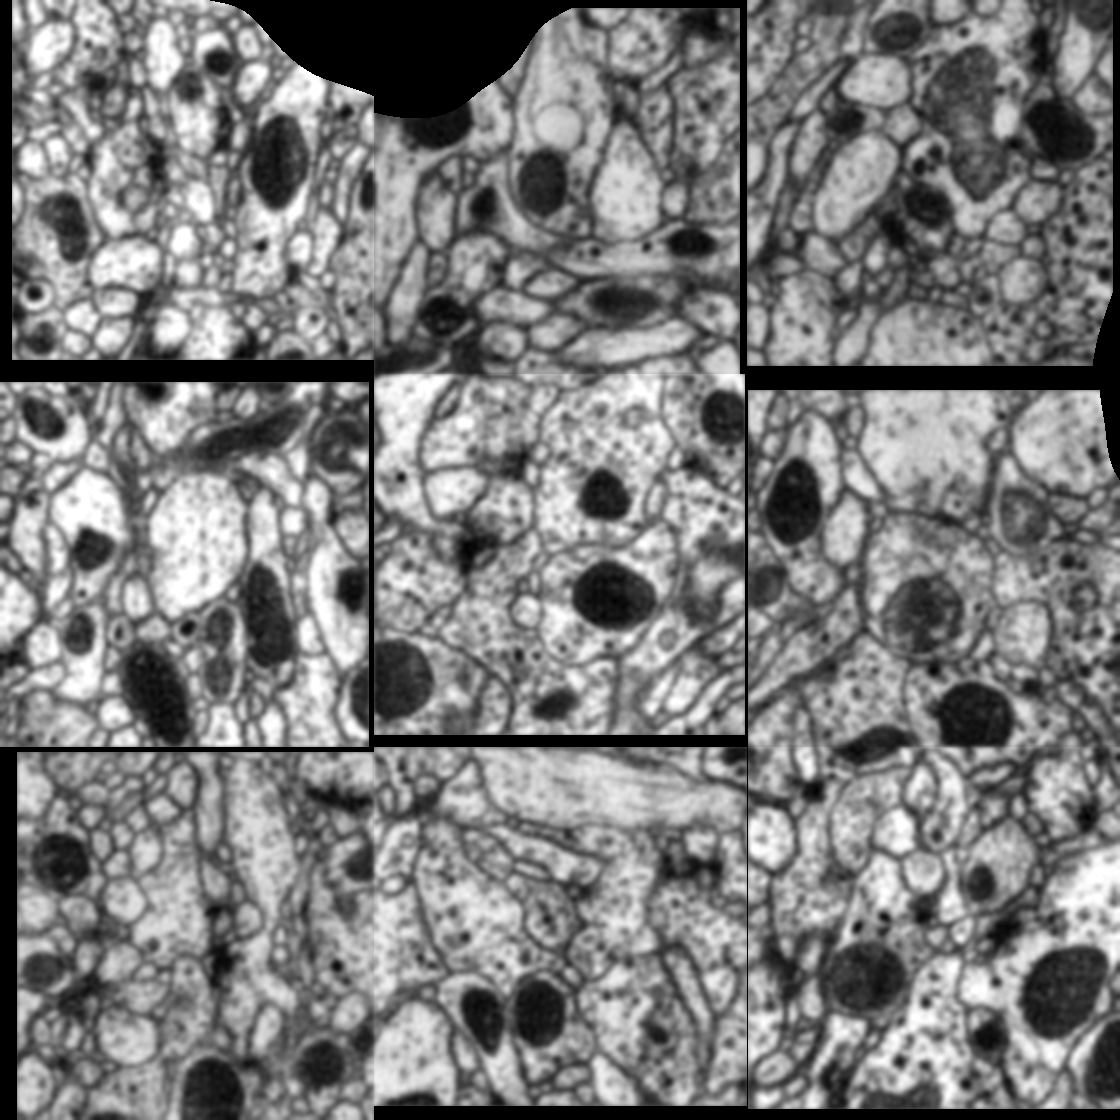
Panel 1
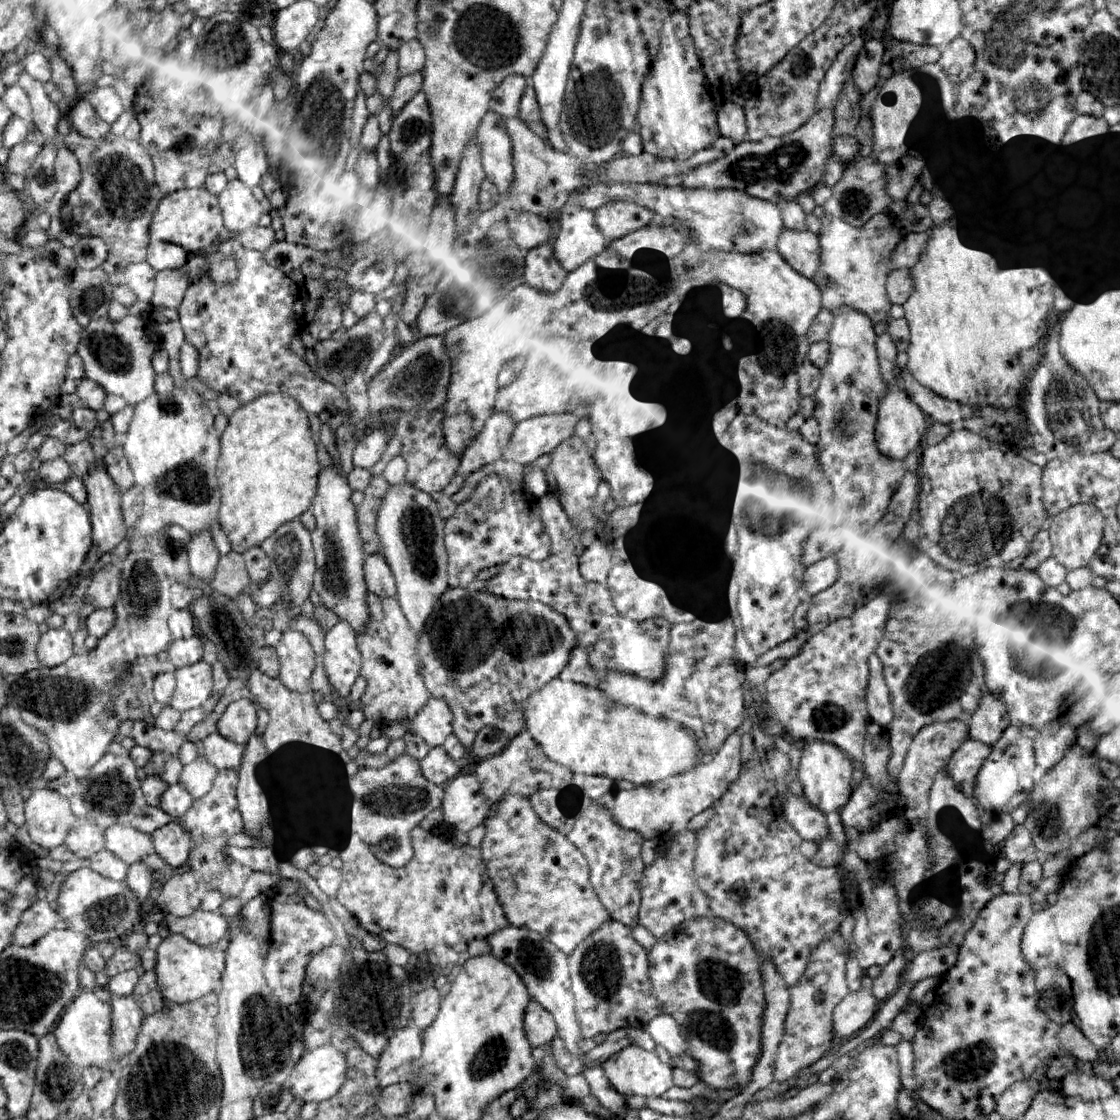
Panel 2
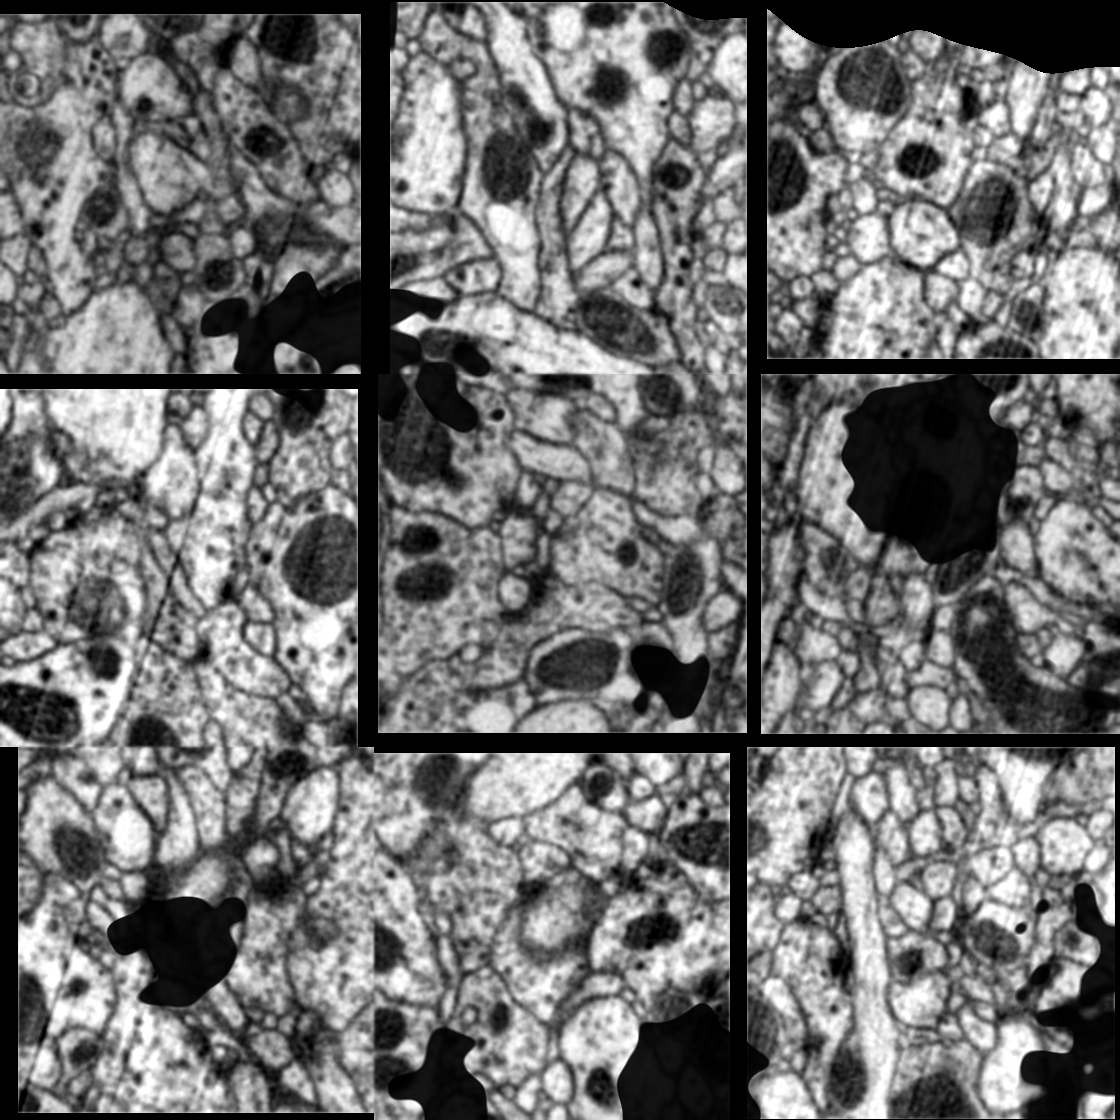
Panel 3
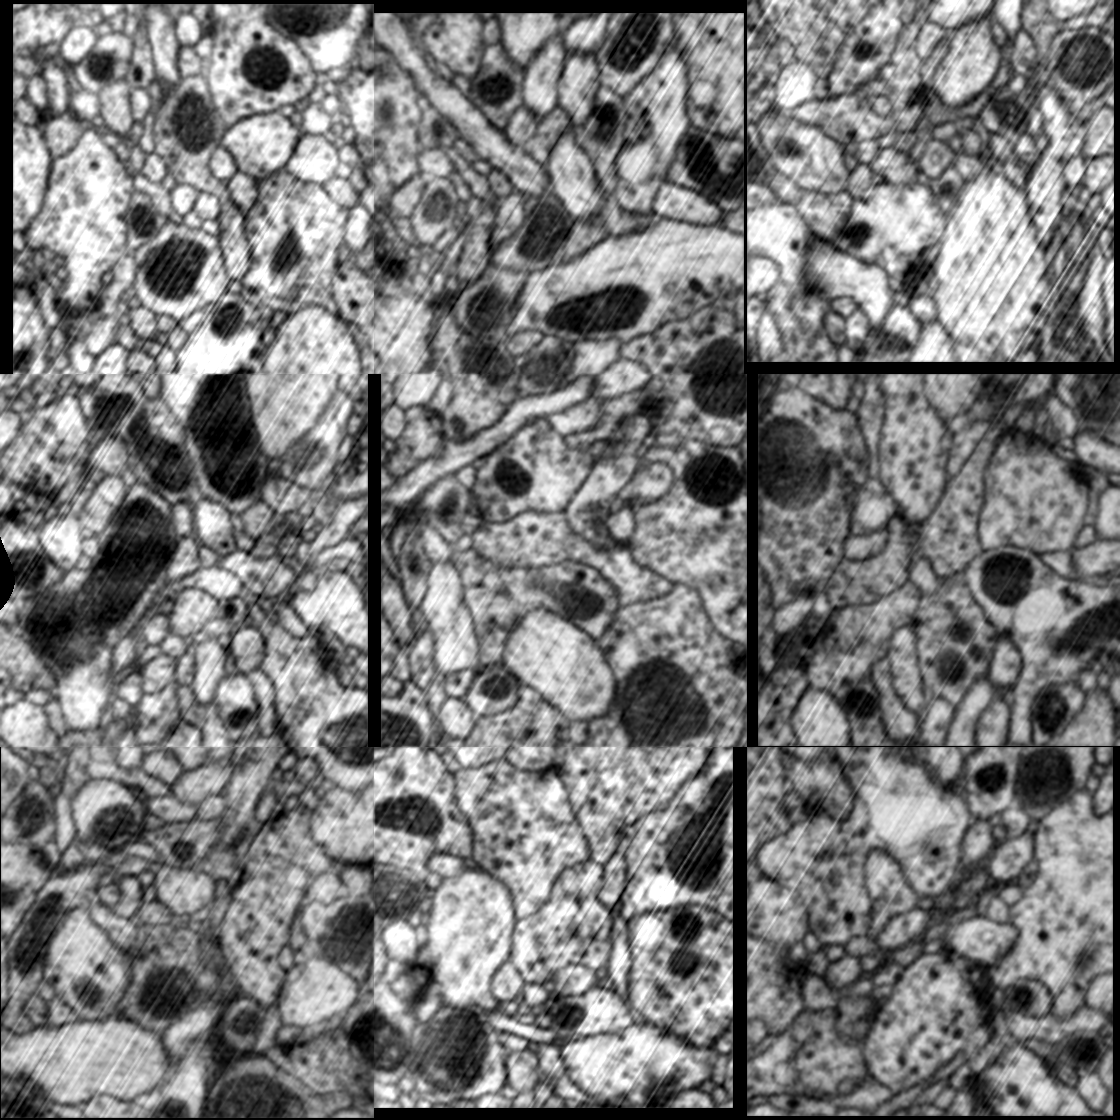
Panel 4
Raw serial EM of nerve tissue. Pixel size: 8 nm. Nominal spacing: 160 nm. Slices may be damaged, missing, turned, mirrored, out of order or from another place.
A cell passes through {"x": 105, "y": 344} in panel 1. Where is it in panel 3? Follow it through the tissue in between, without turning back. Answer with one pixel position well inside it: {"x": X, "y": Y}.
{"x": 939, "y": 291}

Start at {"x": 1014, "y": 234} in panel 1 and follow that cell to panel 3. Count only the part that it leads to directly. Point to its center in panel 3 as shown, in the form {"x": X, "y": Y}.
{"x": 12, "y": 252}

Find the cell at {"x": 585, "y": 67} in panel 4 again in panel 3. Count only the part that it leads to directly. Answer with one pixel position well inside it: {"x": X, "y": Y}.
{"x": 581, "y": 179}

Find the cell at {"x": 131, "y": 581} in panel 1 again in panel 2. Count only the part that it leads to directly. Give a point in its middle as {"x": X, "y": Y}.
{"x": 203, "y": 555}

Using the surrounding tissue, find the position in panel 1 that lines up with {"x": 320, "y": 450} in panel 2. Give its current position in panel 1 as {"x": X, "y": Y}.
{"x": 250, "y": 515}

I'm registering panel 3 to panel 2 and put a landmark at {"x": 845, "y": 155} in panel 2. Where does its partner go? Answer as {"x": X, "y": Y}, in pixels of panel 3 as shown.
{"x": 222, "y": 228}

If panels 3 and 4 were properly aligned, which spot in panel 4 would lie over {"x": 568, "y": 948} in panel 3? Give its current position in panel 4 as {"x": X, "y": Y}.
{"x": 503, "y": 839}

